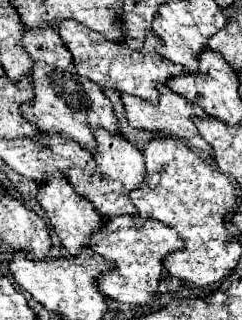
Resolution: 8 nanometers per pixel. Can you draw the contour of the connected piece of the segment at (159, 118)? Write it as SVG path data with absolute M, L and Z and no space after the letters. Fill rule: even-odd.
M158 86L158 92L160 92L158 104L146 102L144 98L134 98L132 94L120 94L122 104L126 108L126 120L128 120L128 124L134 126L134 128L144 128L144 130L150 130L150 132L160 132L160 134L184 140L192 150L212 154L208 142L198 134L198 130L196 130L196 126L192 122L192 116L206 118L206 114L202 112L202 108L196 106L196 104L192 104L188 98L182 98L180 94L174 94L168 86Z

